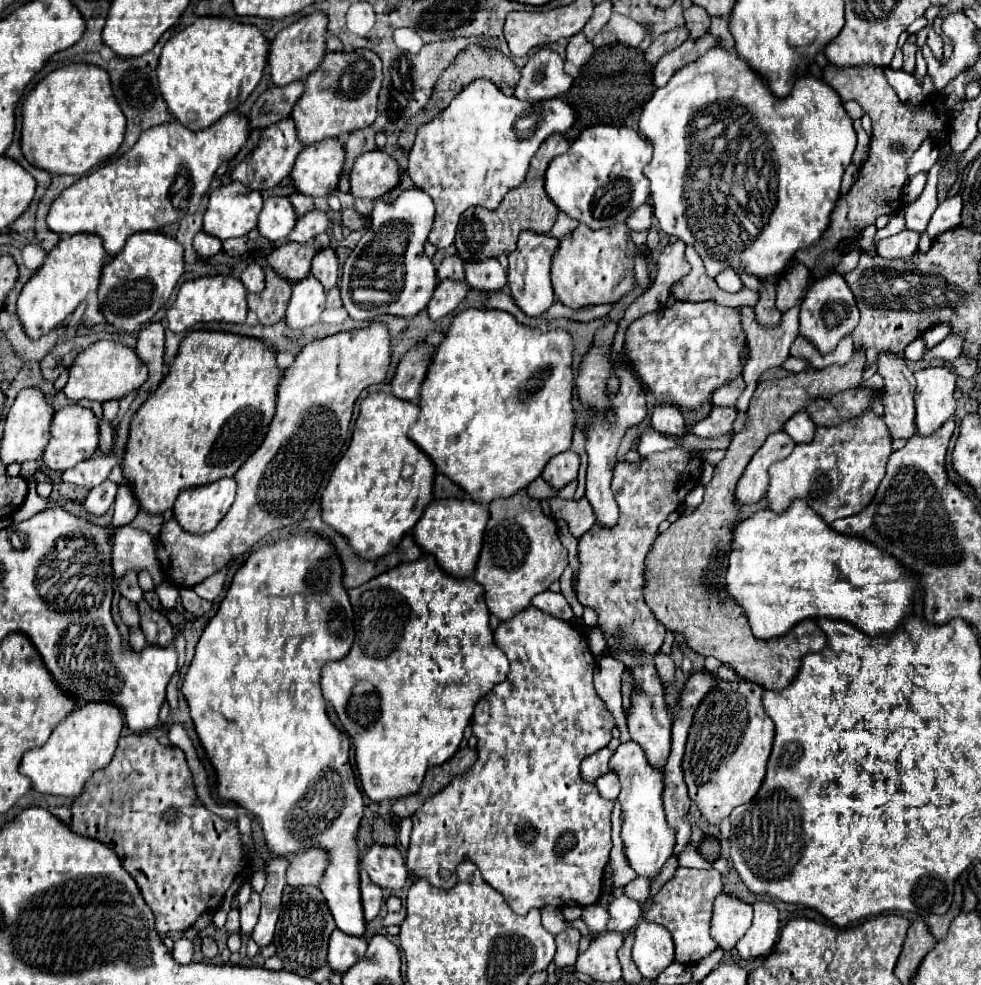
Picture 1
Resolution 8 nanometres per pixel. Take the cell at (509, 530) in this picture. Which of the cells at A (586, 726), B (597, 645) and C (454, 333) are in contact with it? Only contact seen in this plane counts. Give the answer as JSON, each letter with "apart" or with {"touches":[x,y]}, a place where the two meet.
{"A":{"touches":[516,613]},"B":"apart","C":{"touches":[505,497]}}

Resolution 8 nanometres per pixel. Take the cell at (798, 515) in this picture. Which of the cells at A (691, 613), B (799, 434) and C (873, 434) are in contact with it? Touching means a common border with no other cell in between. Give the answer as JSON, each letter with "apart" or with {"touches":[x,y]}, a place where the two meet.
{"A":{"touches":[741,609]},"B":"apart","C":{"touches":[808,505]}}

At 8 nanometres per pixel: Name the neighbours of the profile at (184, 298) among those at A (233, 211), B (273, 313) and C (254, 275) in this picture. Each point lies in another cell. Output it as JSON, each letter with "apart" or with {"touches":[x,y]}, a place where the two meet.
{"A":"apart","B":{"touches":[246,301]},"C":{"touches":[243,284]}}

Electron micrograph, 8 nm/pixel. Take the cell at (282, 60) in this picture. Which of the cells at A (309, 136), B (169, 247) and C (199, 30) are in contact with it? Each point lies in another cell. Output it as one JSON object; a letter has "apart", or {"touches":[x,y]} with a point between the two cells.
{"A":{"touches":[317,67]},"B":"apart","C":{"touches":[267,58]}}

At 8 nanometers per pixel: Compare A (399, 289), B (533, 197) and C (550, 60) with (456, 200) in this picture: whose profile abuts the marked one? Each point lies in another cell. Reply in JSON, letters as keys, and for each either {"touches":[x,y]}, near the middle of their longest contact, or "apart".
{"A":{"touches":[434,207]},"B":{"touches":[510,190]},"C":{"touches":[537,101]}}

